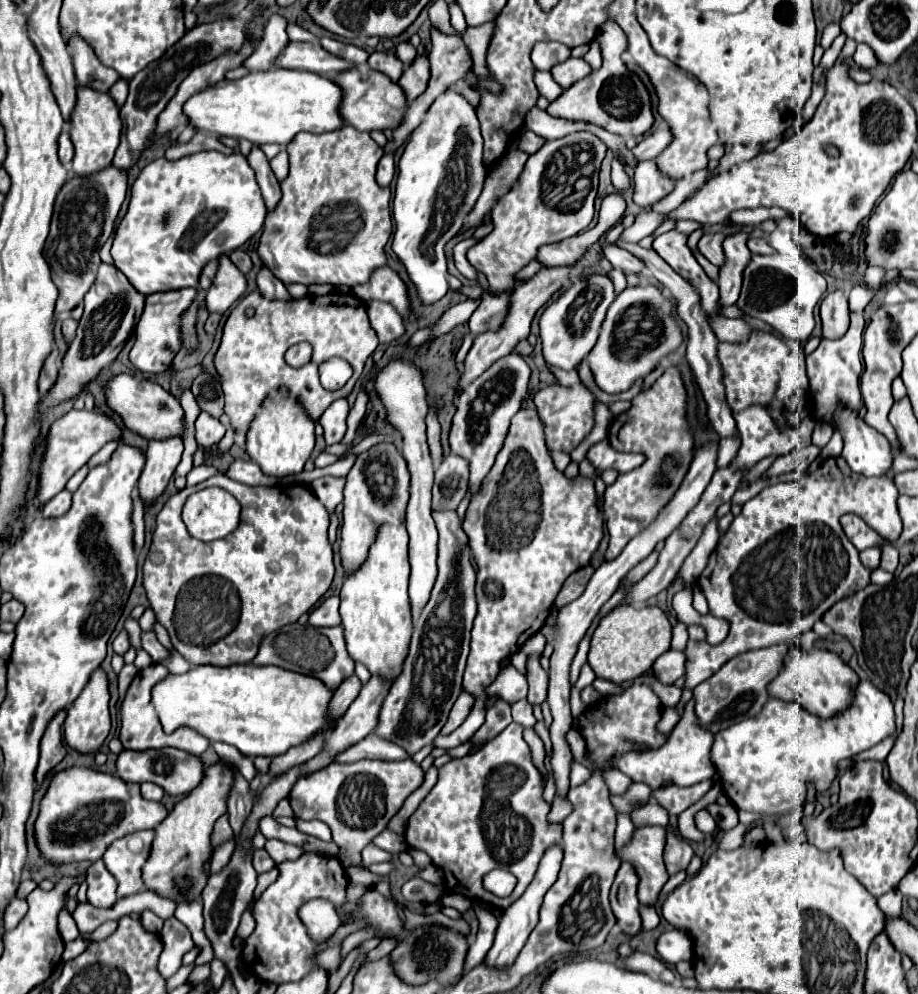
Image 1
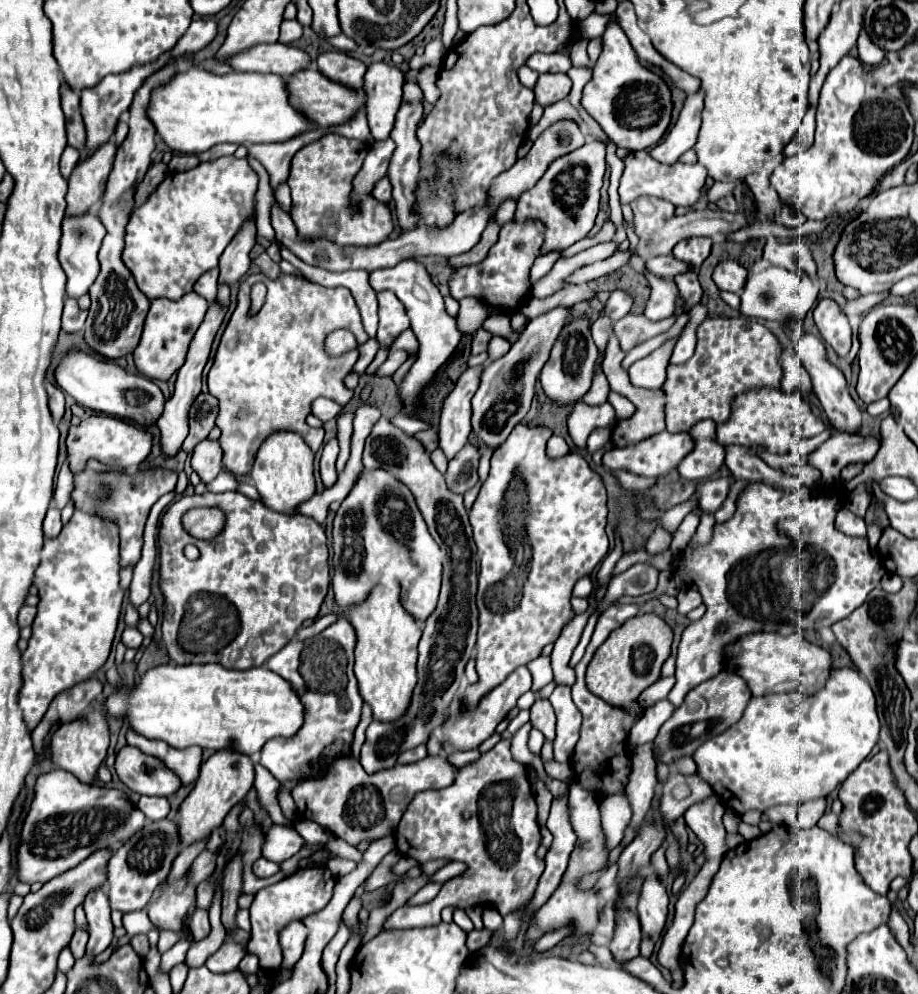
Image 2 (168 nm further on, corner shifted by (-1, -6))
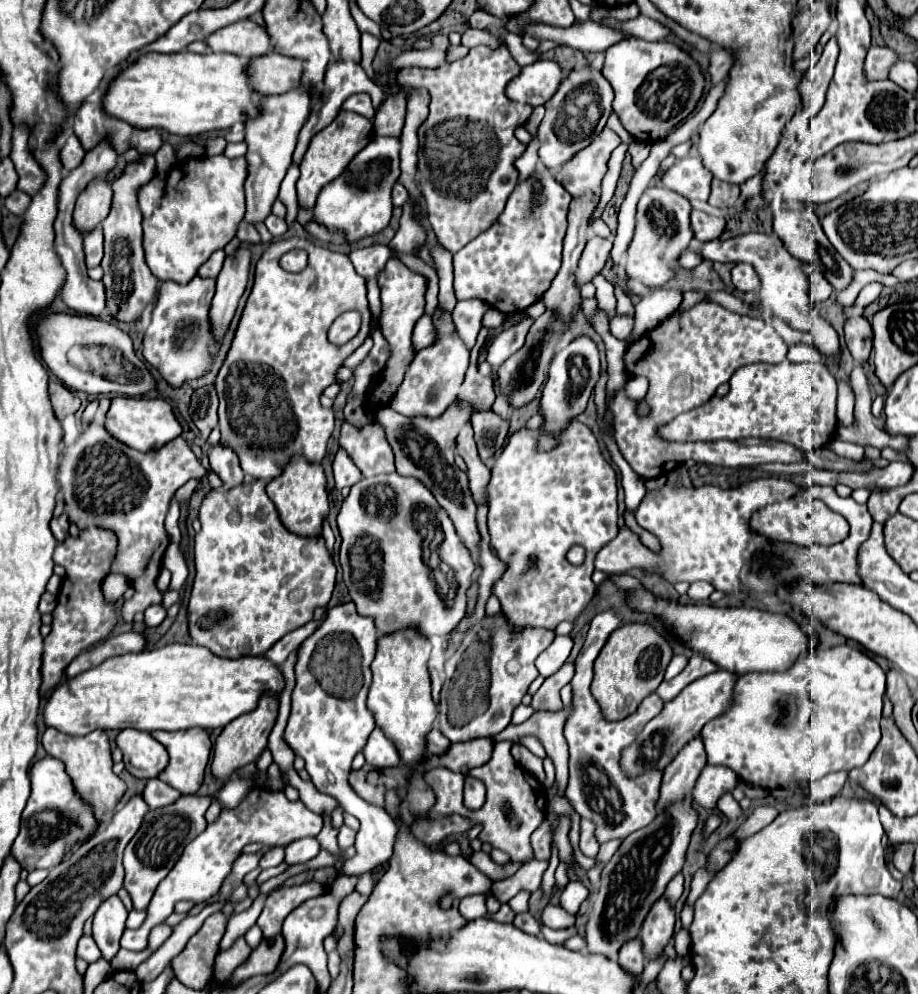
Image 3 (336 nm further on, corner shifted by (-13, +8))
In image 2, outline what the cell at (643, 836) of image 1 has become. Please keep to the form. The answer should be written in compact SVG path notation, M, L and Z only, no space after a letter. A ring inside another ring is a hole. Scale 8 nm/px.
M649 875L643 883L639 895L639 907L637 907L637 917L643 935L651 939L661 937L667 921L667 905L669 905L669 897L665 885L655 875Z

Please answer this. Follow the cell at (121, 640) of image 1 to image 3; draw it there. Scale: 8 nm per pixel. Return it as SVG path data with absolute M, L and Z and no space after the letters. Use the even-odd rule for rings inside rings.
M153 605L151 609L145 611L145 625L147 627L157 627L157 625L163 623L165 615L167 615L167 611L165 611L163 605Z

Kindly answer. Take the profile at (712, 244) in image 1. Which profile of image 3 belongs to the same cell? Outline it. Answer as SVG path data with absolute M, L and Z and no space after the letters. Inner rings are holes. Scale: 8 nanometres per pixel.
M737 263L733 269L731 269L731 277L733 277L733 285L739 289L739 291L753 291L753 289L759 289L761 281L759 281L759 275L755 271L755 267L747 265L747 263Z

